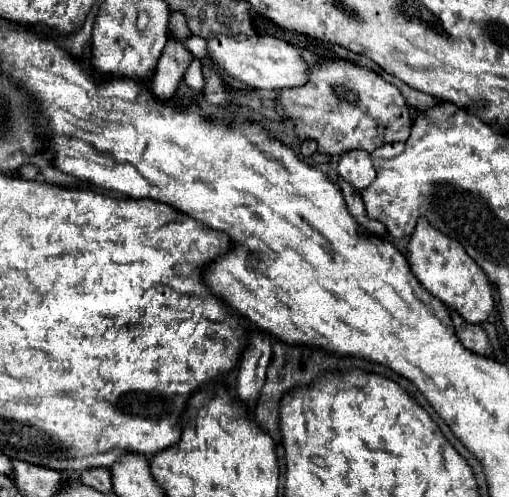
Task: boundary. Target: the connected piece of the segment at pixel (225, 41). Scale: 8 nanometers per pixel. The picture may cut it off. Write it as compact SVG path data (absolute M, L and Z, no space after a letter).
M213 36L207 40L207 54L213 68L225 76L247 84L249 88L281 90L307 82L307 62L299 56L295 46L273 36Z

